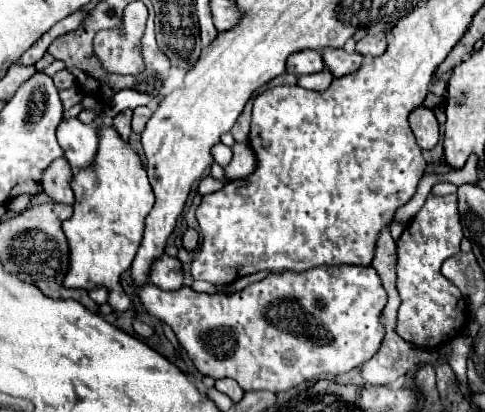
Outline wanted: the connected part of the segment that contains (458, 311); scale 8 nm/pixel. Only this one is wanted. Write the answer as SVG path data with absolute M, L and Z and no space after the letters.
M429 194L425 206L397 240L397 290L401 299L397 334L415 346L439 348L453 340L467 322L463 294L441 274L441 264L459 252L461 238L463 226L457 210L457 194Z

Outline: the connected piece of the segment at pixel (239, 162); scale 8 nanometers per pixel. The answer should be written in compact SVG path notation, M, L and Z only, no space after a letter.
M235 144L233 160L229 166L225 166L225 176L229 180L247 178L253 172L253 166L255 166L255 158L253 158L253 152L249 150L249 144Z

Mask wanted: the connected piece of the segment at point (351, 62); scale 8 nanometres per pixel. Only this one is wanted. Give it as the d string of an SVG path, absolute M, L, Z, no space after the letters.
M329 48L329 50L323 50L323 62L331 70L331 74L339 78L339 76L345 76L349 72L359 70L359 66L363 64L363 56L357 52L349 54L343 48L339 48L339 50Z

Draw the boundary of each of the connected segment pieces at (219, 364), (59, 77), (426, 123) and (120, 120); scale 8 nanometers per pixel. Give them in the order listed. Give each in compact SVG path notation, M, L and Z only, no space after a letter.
M339 264L309 268L301 274L269 274L233 294L205 294L195 292L189 286L175 292L163 292L157 286L147 284L139 292L139 298L149 314L173 328L179 344L187 350L199 372L215 380L225 376L233 378L245 392L267 390L277 394L313 382L321 374L337 376L349 372L367 362L379 350L385 334L379 324L379 314L387 302L387 294L371 266Z
M69 70L57 72L57 74L53 76L53 80L55 80L55 86L57 86L57 88L71 88L71 86L75 86L75 78L73 78L73 74L71 74Z
M425 106L415 108L409 116L409 124L411 124L411 130L413 130L421 150L431 150L439 142L441 132L439 132L439 122L437 122L433 110L429 110Z
M123 110L113 118L113 128L119 132L119 136L127 142L131 136L131 110Z

